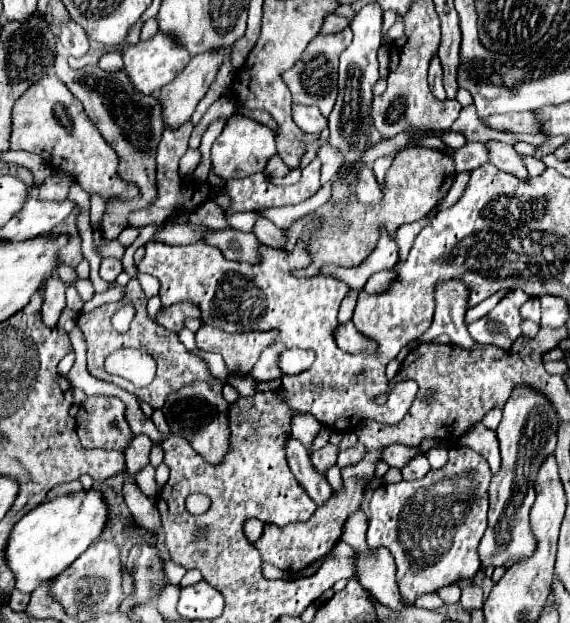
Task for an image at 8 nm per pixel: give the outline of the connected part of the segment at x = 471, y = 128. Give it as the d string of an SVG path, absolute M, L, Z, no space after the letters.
M473 105L461 109L459 119L451 125L449 131L463 133L467 137L467 141L481 141L481 143L485 143L485 141L501 141L501 143L515 145L517 141L525 141L529 145L539 145L545 139L545 135L519 135L519 133L505 133L505 131L501 133L501 131L489 129L479 121L477 111L475 111Z

